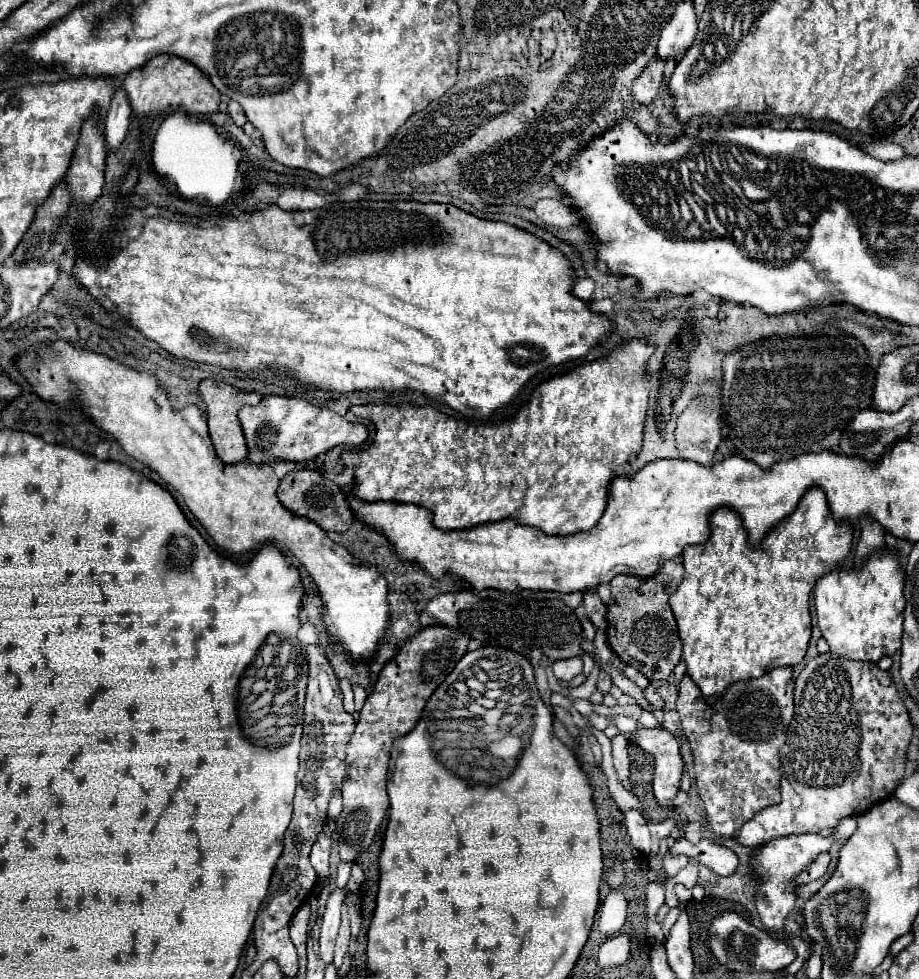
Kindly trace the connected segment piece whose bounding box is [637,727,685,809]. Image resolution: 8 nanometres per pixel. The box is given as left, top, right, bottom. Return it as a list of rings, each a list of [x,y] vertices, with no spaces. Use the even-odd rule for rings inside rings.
[[[639,727],[641,743],[647,743],[647,751],[655,757],[655,773],[653,773],[653,793],[663,809],[675,809],[673,799],[679,793],[679,783],[685,771],[685,763],[681,759],[681,751],[675,735],[665,727],[645,729]]]

